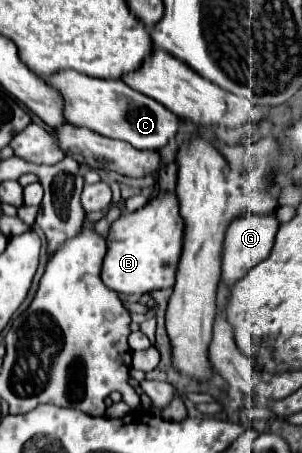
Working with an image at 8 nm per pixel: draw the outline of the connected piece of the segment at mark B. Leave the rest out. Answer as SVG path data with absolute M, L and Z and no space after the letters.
M160 192L136 212L124 212L112 222L106 238L106 258L102 280L118 294L146 294L162 288L172 288L182 254L182 216L178 210L176 192Z

